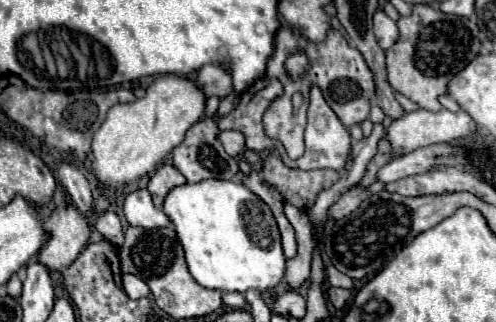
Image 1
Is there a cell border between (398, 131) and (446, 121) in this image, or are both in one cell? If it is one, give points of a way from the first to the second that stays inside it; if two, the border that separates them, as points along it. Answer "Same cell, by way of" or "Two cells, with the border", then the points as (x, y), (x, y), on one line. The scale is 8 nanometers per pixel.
Same cell, by way of (422, 128)

